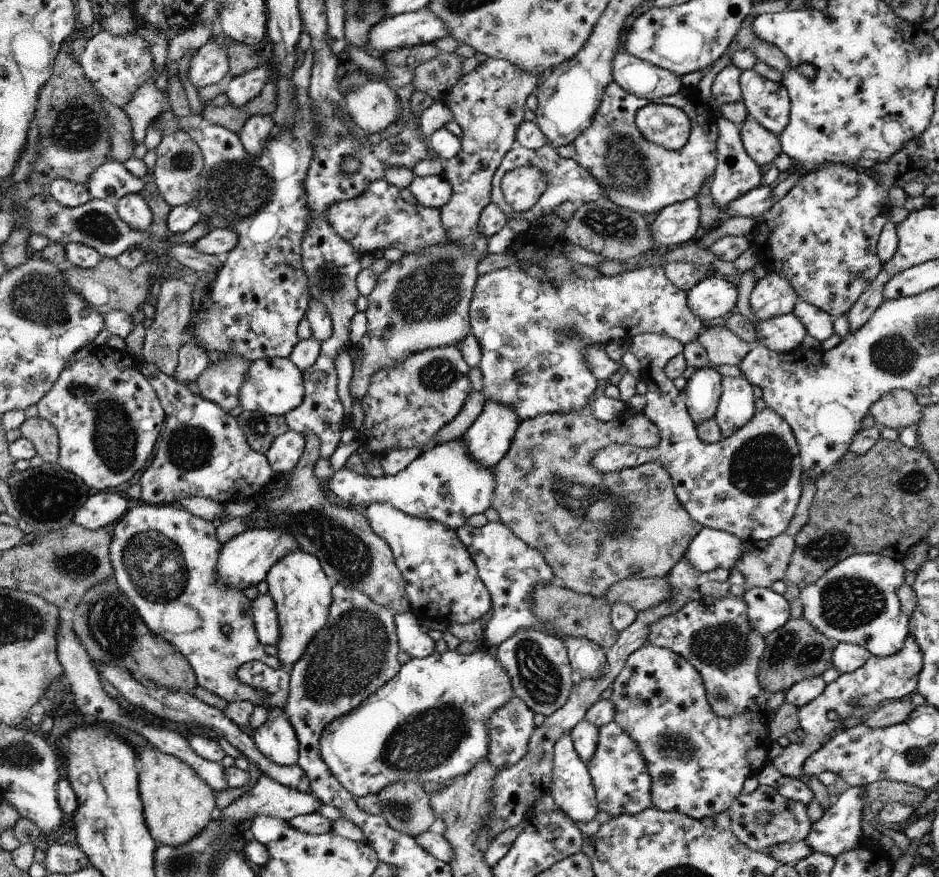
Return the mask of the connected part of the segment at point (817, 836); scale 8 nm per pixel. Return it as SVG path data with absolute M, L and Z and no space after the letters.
M850 787L832 801L821 819L812 823L812 830L805 838L806 844L812 848L812 853L826 853L836 857L838 854L844 854L846 850L858 848L862 838L860 820L862 808L864 808L864 798L866 798L866 788Z

